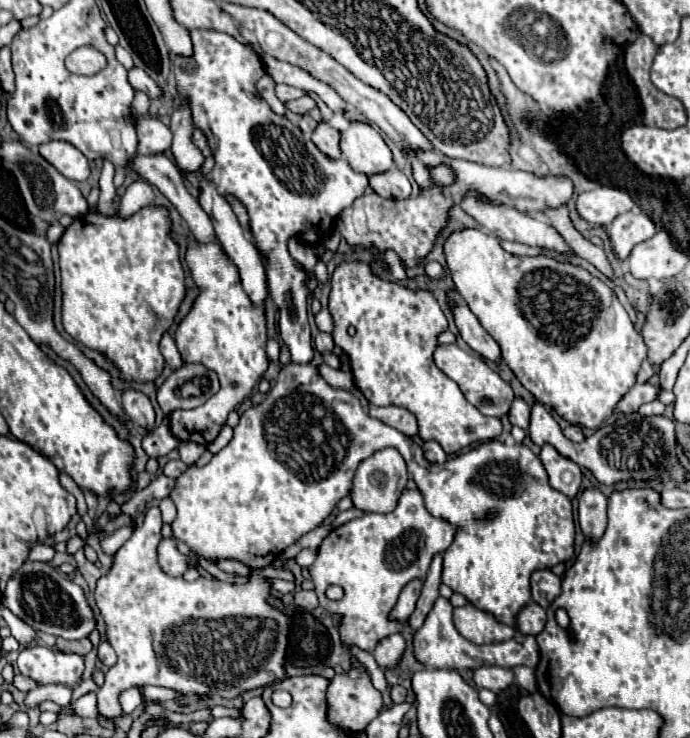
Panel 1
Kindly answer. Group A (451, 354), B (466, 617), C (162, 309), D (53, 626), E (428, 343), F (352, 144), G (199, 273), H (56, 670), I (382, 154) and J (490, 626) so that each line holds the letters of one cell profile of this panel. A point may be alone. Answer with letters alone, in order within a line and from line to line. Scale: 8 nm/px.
A
B J
C
D
E
F I
G
H

